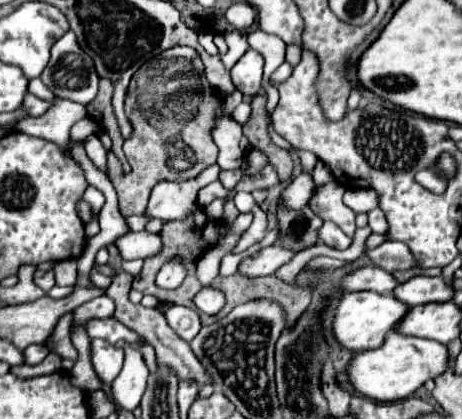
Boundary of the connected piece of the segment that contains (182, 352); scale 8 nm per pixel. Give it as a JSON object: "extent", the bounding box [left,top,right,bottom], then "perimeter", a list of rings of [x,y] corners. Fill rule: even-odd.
{"extent":[106,270,212,386],"perimeter":[[[118,270],[118,274],[114,276],[110,288],[106,290],[106,296],[110,296],[110,298],[114,300],[114,304],[116,304],[114,316],[116,316],[124,326],[128,326],[130,330],[134,330],[136,334],[142,334],[142,336],[146,338],[146,342],[150,342],[150,344],[154,346],[158,362],[164,364],[164,366],[170,366],[170,368],[176,372],[176,376],[178,376],[180,380],[196,382],[196,384],[200,384],[200,386],[212,384],[212,380],[208,378],[204,366],[198,362],[198,358],[196,358],[194,352],[190,350],[188,342],[182,340],[182,338],[168,326],[164,314],[162,314],[158,308],[144,308],[144,306],[140,306],[140,304],[132,304],[132,302],[128,300],[130,284],[132,284],[132,276],[128,276],[124,270]]]}

